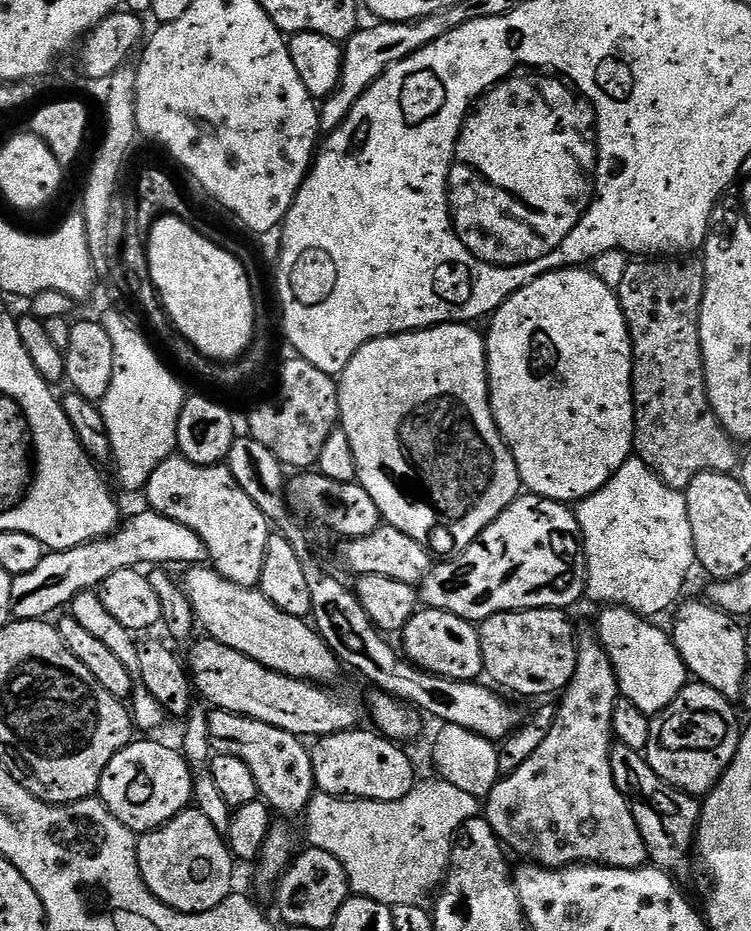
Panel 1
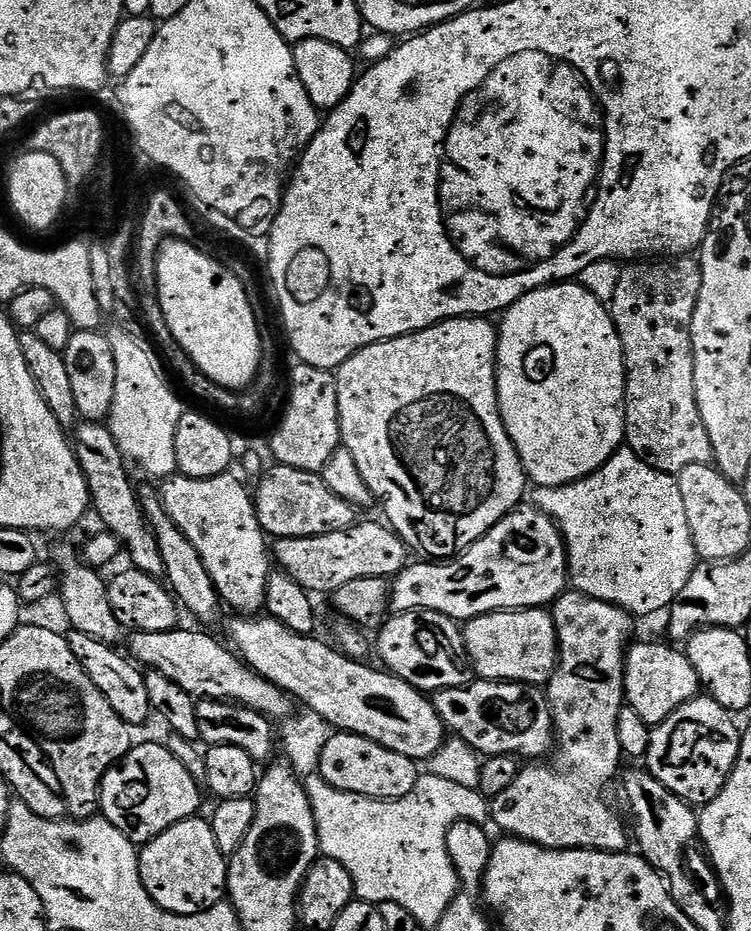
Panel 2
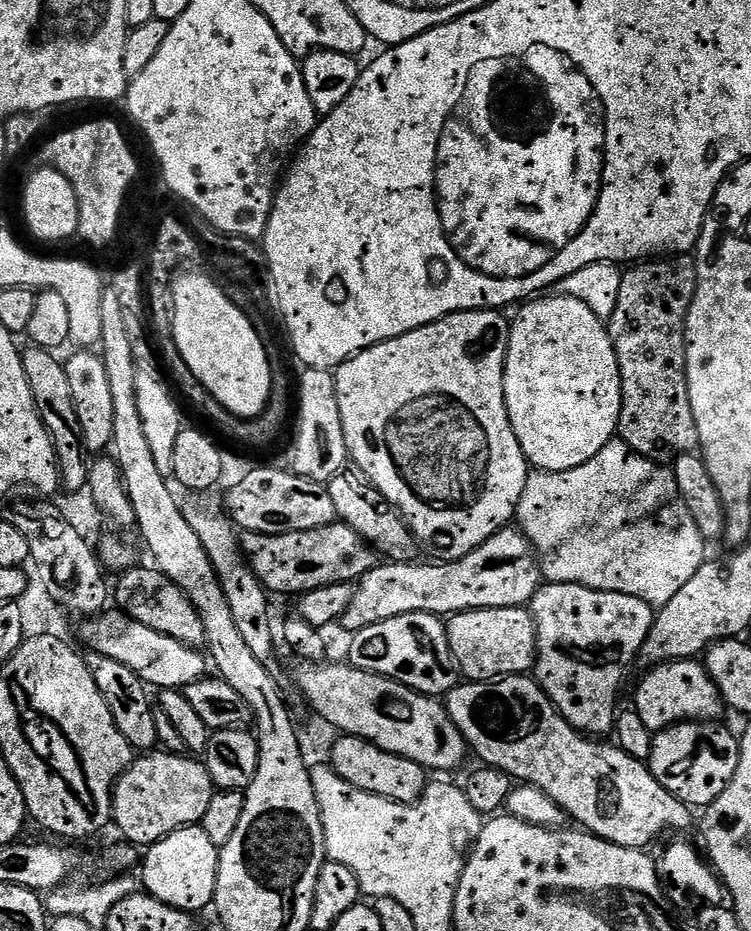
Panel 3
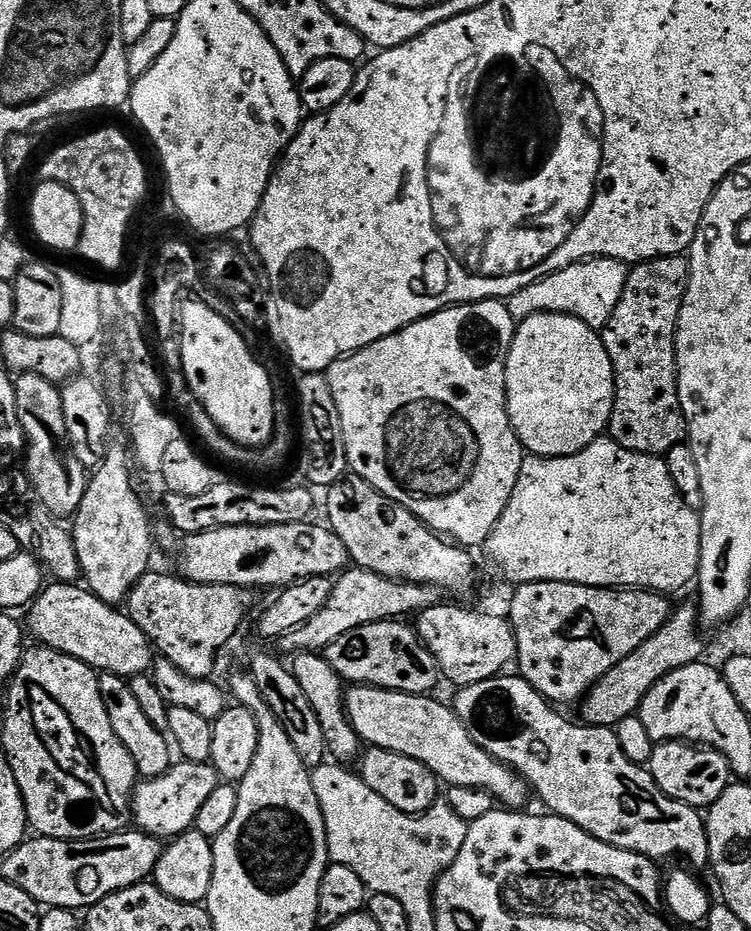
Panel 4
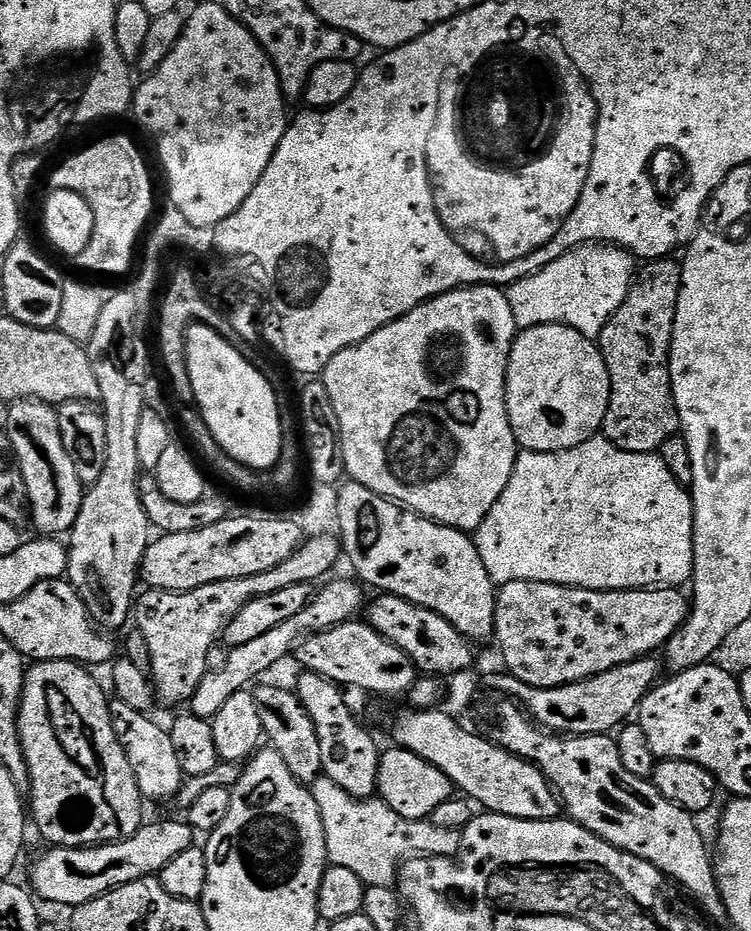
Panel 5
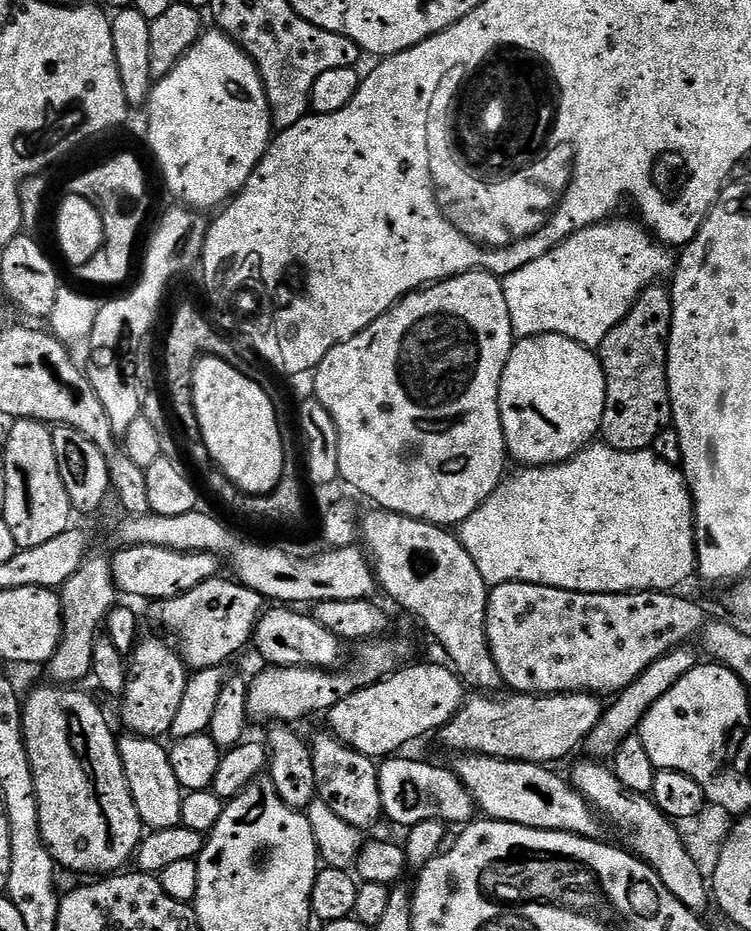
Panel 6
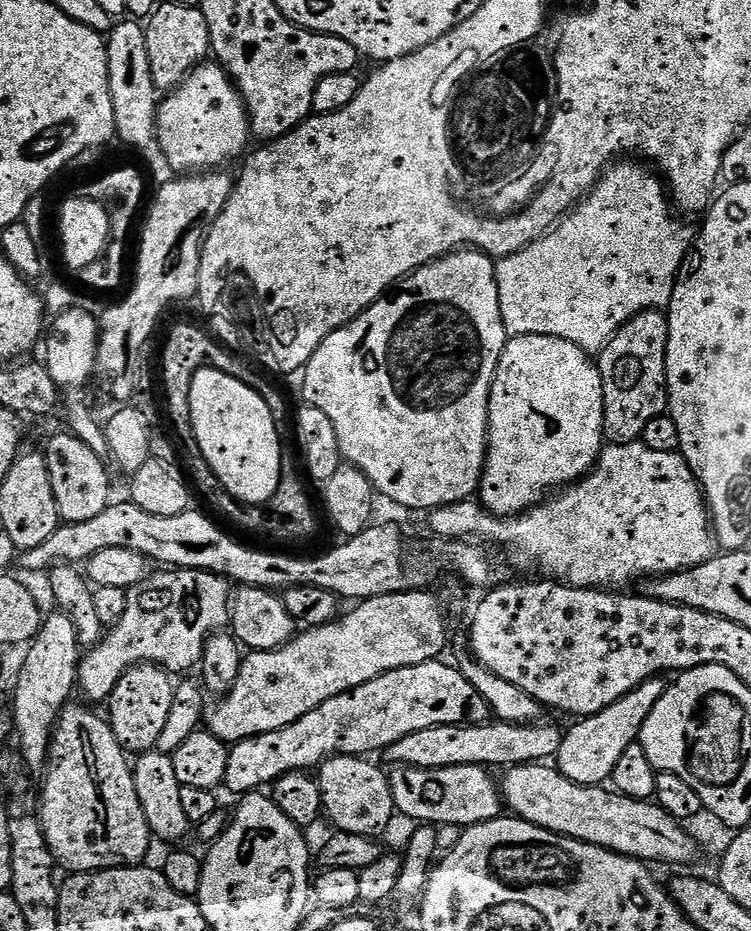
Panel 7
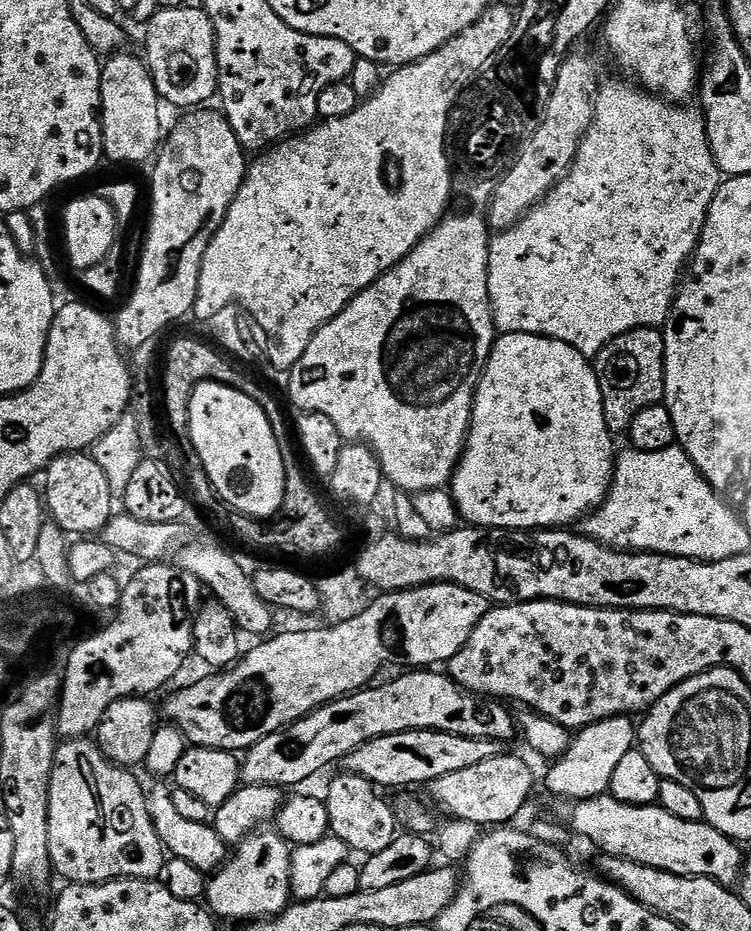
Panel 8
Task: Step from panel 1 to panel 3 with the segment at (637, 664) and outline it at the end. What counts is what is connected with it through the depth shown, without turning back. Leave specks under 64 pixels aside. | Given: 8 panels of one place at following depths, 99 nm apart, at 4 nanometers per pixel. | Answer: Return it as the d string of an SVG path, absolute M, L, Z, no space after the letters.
M690 659L655 665L637 686L634 710L653 734L671 728L673 724L716 722L721 719L720 711L725 711L725 702L712 677L708 675L707 667L703 663L696 663L700 662Z

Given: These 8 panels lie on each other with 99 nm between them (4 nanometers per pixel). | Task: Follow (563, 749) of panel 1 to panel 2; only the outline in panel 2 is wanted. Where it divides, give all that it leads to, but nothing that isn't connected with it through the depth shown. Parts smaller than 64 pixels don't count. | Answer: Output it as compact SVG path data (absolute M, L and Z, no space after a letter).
M575 590L562 593L551 605L550 611L560 643L560 663L548 679L546 695L552 708L554 740L558 747L551 757L552 764L536 762L533 768L521 767L514 783L506 786L506 790L491 801L490 820L504 831L501 833L529 840L543 848L601 848L604 852L622 852L629 847L630 832L624 829L619 814L604 801L604 791L615 778L616 771L617 776L621 771L618 714L626 704L624 665L633 639L633 617L617 604Z

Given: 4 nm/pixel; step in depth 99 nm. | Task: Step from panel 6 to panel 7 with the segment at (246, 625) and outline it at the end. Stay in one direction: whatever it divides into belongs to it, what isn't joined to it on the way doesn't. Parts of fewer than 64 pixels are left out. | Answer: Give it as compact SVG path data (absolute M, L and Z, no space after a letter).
M174 568L153 571L140 584L127 589L128 605L121 620L107 629L99 647L91 649L81 659L79 691L88 700L107 701L118 682L136 664L156 664L169 674L184 672L201 663L204 647L211 636L227 629L230 624L230 587L225 577L215 572L203 572L200 568Z

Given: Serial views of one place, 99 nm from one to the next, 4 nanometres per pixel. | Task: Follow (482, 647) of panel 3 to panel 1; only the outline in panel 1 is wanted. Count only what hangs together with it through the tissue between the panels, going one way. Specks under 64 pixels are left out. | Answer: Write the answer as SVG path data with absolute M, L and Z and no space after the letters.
M531 608L525 612L499 612L483 620L478 631L483 646L485 673L489 677L492 675L501 684L501 689L509 688L520 696L552 698L552 695L555 697L563 693L574 674L580 654L576 628L568 621L568 615L567 611L558 608Z

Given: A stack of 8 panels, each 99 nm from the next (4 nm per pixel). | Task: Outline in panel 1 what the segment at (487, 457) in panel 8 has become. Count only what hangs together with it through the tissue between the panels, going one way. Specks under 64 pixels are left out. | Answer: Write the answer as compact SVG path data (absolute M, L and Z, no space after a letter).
M565 266L543 272L541 276L534 278L534 282L522 286L522 290L518 290L501 308L496 309L496 311L492 313L490 323L492 323L492 325L489 326L488 332L486 328L486 343L488 345L488 396L492 400L492 413L496 419L498 430L502 434L502 438L505 442L508 443L508 448L512 452L514 462L518 466L521 485L523 485L531 495L541 496L547 500L559 500L561 504L567 505L571 505L573 502L582 501L590 494L602 490L602 486L606 486L606 482L610 482L610 478L633 455L636 442L636 406L632 402L632 335L628 332L628 323L626 322L624 311L620 305L619 295L617 295L610 286L606 286L606 282L602 282L602 278L598 278L595 271L589 270L584 266Z

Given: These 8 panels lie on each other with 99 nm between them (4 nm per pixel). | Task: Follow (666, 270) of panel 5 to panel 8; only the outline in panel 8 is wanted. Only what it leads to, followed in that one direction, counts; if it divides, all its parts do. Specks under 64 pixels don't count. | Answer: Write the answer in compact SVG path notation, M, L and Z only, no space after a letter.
M659 327L635 328L614 338L595 357L594 367L598 386L602 390L606 426L613 434L627 433L635 416L642 414L646 406L654 406L663 401L666 386L663 331Z

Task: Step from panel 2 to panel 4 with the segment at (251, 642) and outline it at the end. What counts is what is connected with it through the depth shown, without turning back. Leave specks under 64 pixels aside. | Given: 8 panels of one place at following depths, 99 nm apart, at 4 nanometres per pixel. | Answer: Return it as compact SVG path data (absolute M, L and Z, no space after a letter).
M352 686L346 692L346 707L350 722L365 745L414 758L445 785L481 788L505 809L523 809L528 796L530 800L527 782L512 768L507 768L486 754L486 750L482 750L482 746L478 746L478 742L466 734L466 726L462 726L455 711L432 698L428 694L415 696L405 692L391 692L385 688Z

